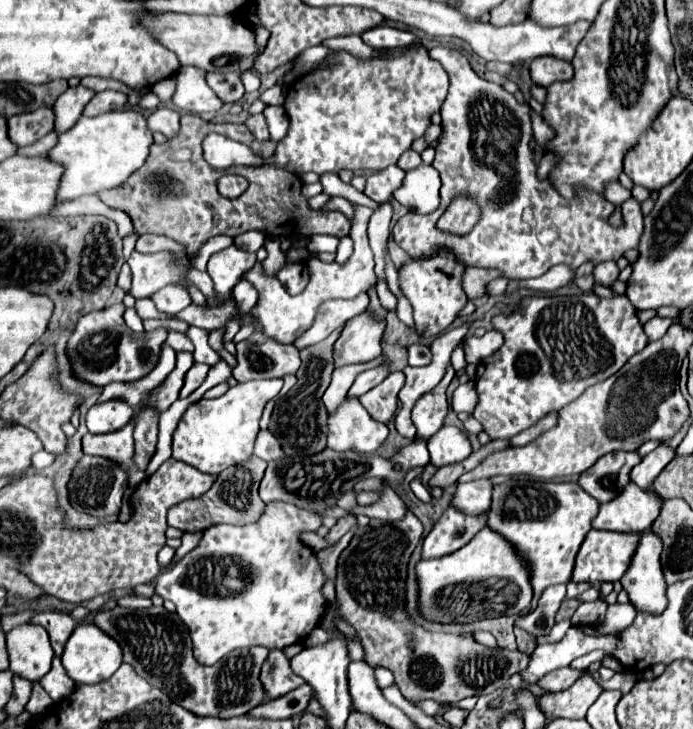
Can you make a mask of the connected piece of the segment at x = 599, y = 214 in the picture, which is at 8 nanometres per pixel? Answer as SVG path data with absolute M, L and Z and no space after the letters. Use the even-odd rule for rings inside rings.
M437 46L437 48L431 48L429 54L431 58L439 60L449 74L449 92L441 106L445 132L439 138L439 144L435 148L437 150L435 160L431 164L441 174L441 182L443 182L441 206L427 216L405 214L403 218L397 220L397 224L393 226L393 238L407 254L419 256L419 254L433 252L437 246L447 246L447 248L455 248L455 252L459 252L459 258L465 260L467 266L501 270L503 278L507 280L527 280L527 278L543 276L549 268L557 264L567 264L571 270L577 270L585 262L591 262L597 266L605 260L619 260L627 250L639 248L639 240L643 234L643 214L637 200L629 198L627 202L623 202L623 218L625 218L623 228L611 228L607 224L607 218L615 210L615 206L601 196L599 200L563 200L563 196L559 196L555 188L551 188L549 180L545 182L537 180L537 174L533 168L533 154L529 150L529 140L533 134L529 106L523 102L517 102L513 94L505 92L499 84L479 78L469 66L469 60L459 50ZM455 196L465 196L465 198L471 196L471 200L477 202L481 208L479 222L465 236L453 236L451 232L443 232L437 228L439 216L445 212L445 208L451 204ZM523 212L533 212L535 224L527 222Z

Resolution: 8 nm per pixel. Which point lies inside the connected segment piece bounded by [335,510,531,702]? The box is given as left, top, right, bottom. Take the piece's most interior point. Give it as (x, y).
(370, 593)

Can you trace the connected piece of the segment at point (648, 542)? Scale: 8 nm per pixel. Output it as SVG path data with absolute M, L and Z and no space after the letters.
M645 530L639 536L641 540L629 562L627 572L621 578L621 584L629 592L629 602L637 610L661 612L667 606L667 586L659 562L663 542L653 530Z

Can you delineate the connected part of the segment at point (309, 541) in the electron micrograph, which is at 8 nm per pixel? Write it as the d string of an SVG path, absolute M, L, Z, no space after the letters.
M303 532L303 534L301 534L301 540L303 540L309 548L313 548L313 550L323 550L323 548L329 546L329 544L327 544L321 536L317 536L315 532Z

